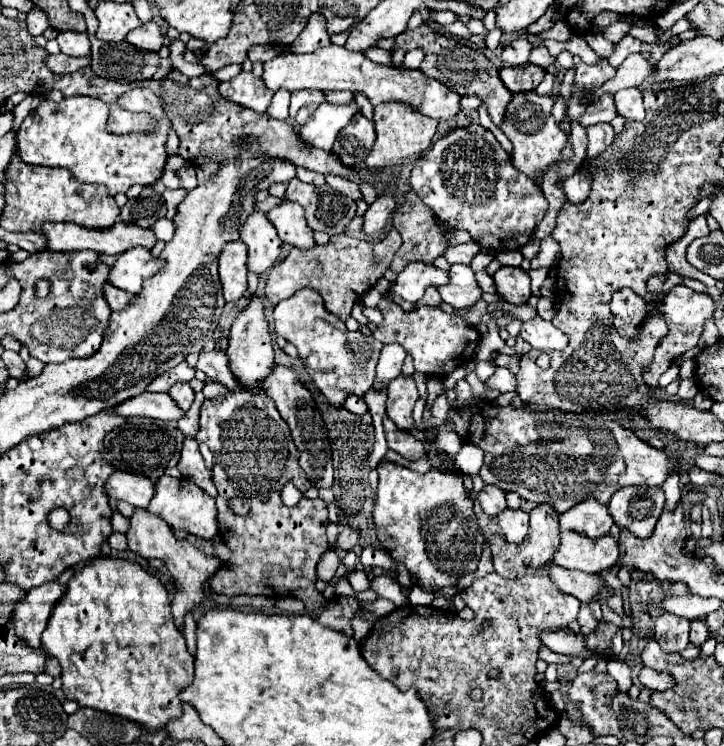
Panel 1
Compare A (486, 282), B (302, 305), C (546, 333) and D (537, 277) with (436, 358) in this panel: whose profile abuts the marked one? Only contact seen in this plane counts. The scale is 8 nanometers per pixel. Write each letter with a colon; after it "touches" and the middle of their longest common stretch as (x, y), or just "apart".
A: apart
B: touches (376, 340)
C: apart
D: apart

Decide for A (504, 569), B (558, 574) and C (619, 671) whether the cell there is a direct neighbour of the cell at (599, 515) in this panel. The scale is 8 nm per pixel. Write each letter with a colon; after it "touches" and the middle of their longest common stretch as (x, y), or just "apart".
A: touches (558, 524)
B: apart
C: apart

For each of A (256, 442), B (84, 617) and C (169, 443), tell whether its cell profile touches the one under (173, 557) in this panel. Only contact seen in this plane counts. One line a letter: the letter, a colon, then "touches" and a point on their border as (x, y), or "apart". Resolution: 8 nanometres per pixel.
A: touches (213, 575)
B: touches (172, 617)
C: apart

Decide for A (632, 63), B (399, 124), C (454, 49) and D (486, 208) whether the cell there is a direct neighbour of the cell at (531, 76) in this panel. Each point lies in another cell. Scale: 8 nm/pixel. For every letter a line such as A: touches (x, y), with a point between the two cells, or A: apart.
A: apart
B: apart
C: touches (503, 83)
D: apart

